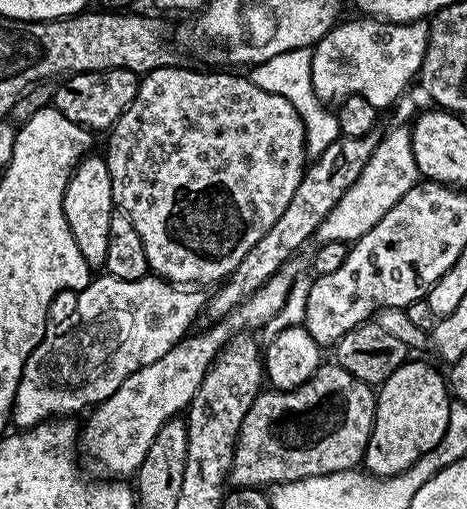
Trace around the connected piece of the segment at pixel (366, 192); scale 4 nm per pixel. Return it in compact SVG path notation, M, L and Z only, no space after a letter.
M404 126L404 128L392 129L386 137L383 135L379 139L374 153L368 158L367 165L356 178L355 184L336 202L335 208L319 225L316 233L317 239L322 242L357 240L377 220L384 218L384 214L388 214L388 210L392 210L392 206L396 206L400 198L404 198L404 194L408 194L408 190L412 190L412 186L419 183L419 180L416 158L412 154L410 145L410 128Z

